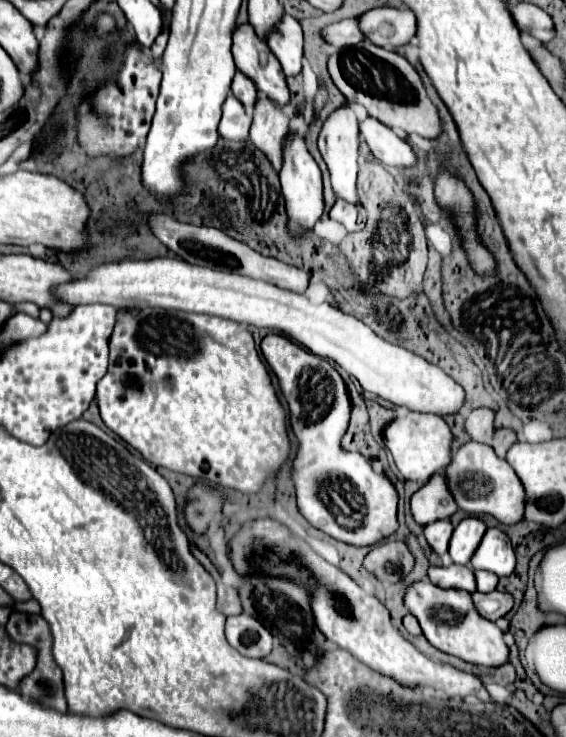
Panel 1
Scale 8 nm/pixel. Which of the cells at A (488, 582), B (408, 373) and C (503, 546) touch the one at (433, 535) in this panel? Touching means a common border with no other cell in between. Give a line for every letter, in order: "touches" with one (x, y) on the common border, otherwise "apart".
A: apart
B: apart
C: apart

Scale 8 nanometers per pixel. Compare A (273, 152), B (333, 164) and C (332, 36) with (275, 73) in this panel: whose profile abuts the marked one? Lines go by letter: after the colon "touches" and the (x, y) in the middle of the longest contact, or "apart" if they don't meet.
A: touches (273, 101)
B: apart
C: apart

